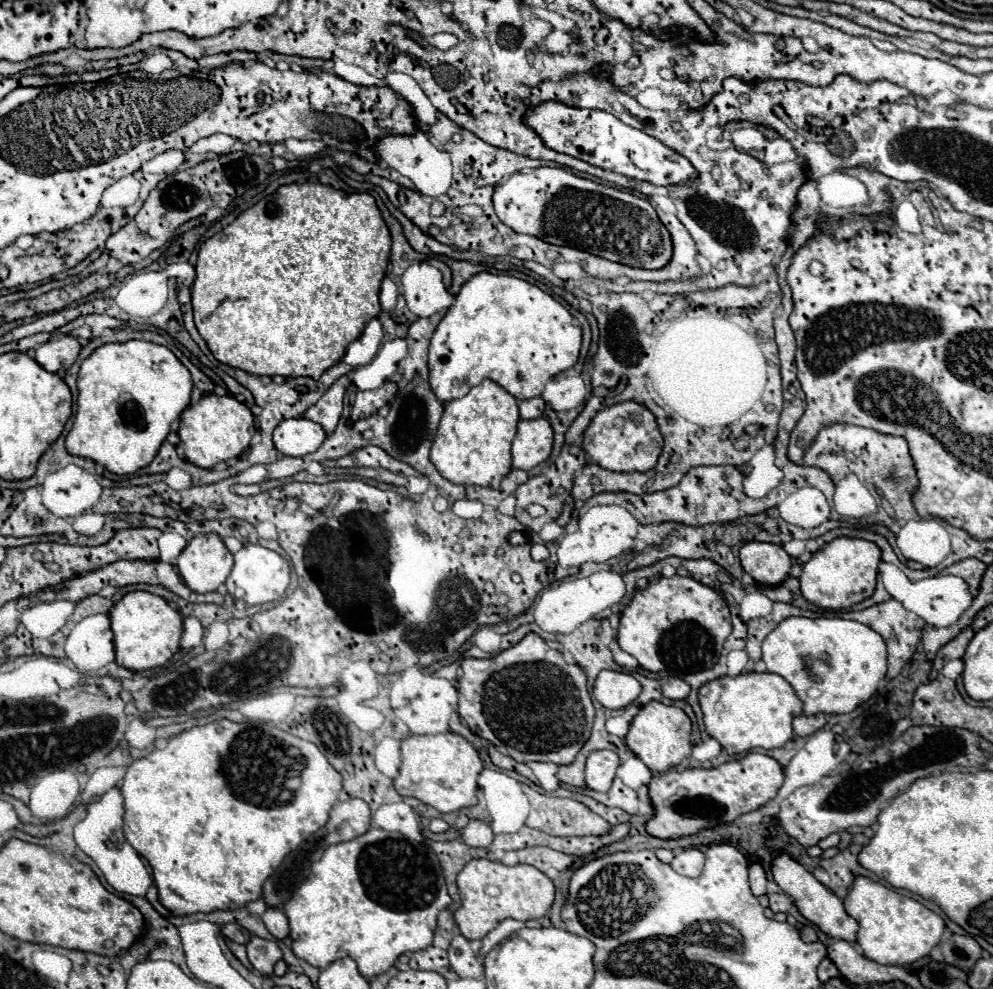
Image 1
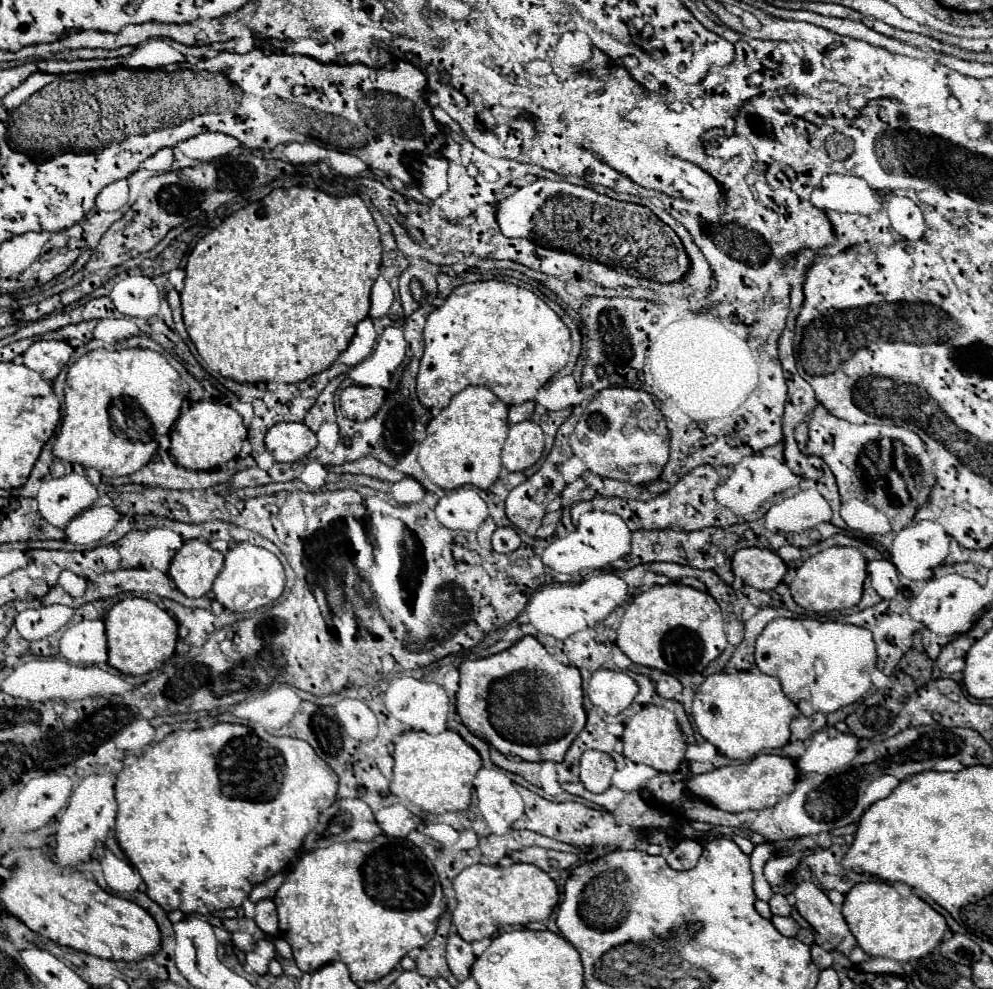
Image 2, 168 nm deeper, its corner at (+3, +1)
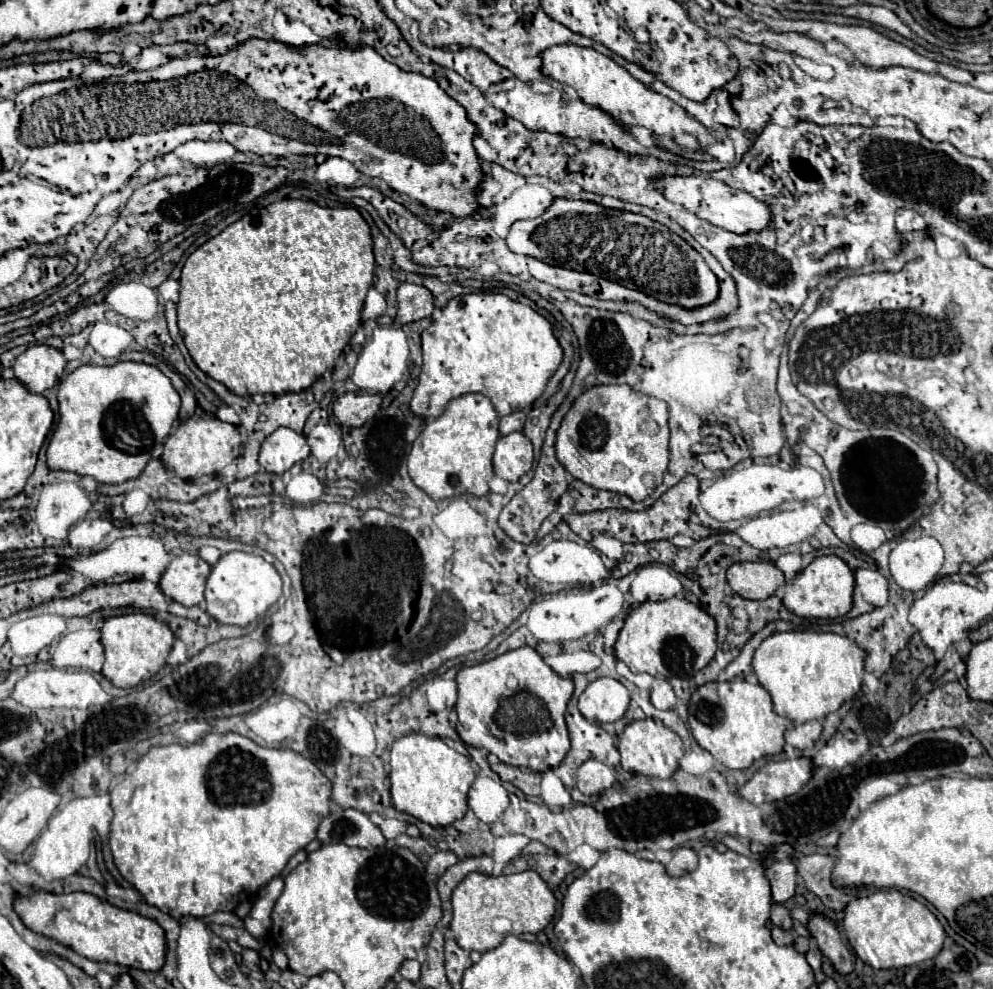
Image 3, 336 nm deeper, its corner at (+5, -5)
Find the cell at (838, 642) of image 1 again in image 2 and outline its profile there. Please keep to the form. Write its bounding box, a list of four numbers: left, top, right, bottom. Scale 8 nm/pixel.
[755,618,877,716]

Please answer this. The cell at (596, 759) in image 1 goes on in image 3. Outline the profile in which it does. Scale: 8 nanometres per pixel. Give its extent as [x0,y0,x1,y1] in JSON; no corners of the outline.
[577,760,617,796]

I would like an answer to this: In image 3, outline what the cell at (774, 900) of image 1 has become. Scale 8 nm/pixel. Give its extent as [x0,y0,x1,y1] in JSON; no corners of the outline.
[771,904,793,930]

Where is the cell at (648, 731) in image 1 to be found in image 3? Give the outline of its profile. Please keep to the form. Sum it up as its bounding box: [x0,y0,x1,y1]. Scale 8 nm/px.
[617,718,683,778]

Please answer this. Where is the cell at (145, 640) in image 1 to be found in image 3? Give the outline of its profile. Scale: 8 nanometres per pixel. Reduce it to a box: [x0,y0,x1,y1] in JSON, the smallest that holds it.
[101,612,175,688]

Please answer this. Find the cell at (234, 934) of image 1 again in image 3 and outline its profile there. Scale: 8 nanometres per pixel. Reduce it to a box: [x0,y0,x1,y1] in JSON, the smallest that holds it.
[241,948,259,970]

